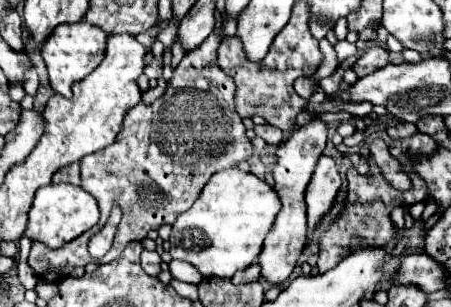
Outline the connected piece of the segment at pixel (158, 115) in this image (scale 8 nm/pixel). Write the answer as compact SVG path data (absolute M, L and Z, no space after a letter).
M186 55L174 69L174 75L166 87L166 93L152 105L140 105L128 111L124 127L110 147L86 155L80 161L82 189L94 195L100 207L100 221L94 231L86 231L60 249L50 249L44 243L34 241L28 257L28 265L38 279L46 283L60 283L70 275L74 267L86 267L92 257L86 243L108 221L112 203L120 203L122 221L118 225L112 249L104 255L104 263L116 259L130 241L142 241L148 231L158 229L164 223L174 223L176 217L190 209L198 199L208 179L224 169L246 161L252 155L252 143L246 137L246 127L234 109L232 79L218 67L218 83L212 85L200 67L192 65L192 57Z

